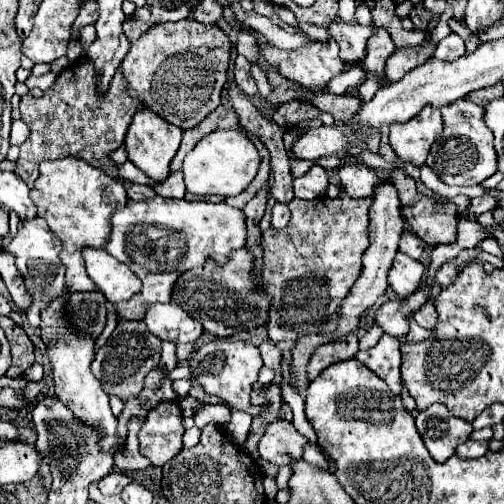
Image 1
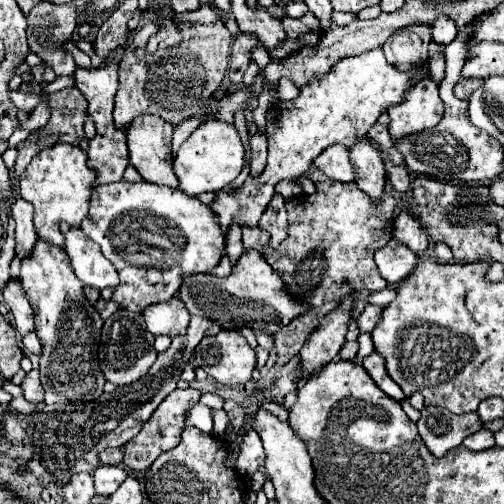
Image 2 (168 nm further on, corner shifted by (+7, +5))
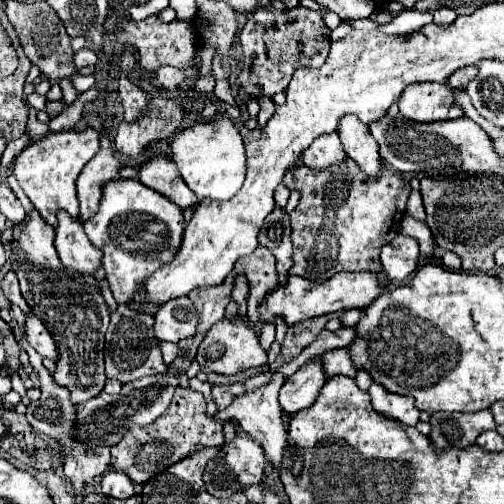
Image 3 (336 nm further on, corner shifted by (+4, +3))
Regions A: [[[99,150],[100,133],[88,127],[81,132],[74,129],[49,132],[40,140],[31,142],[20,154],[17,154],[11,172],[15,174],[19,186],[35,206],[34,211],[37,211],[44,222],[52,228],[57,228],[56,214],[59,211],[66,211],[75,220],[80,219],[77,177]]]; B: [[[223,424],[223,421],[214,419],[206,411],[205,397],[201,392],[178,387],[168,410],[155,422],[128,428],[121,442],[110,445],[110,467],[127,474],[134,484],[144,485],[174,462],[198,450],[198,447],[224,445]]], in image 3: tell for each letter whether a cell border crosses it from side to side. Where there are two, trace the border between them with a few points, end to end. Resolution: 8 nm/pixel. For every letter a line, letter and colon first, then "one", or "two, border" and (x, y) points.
A: one
B: one

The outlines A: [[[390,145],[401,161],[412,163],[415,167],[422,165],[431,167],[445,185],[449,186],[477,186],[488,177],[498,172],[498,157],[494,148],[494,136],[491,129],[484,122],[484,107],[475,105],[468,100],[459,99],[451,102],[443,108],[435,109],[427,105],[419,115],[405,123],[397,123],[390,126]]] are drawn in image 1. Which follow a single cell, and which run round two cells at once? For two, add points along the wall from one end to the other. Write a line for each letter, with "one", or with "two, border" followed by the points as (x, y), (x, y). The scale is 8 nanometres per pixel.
A: two, border (440, 110), (442, 132), (430, 146), (425, 160), (426, 163)

